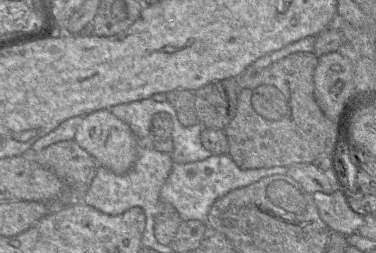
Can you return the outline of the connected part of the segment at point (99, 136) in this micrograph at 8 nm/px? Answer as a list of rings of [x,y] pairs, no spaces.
[[[109,109],[97,110],[84,116],[74,140],[97,160],[100,167],[105,167],[115,174],[124,174],[133,167],[140,147],[140,142],[130,127],[114,116]]]

